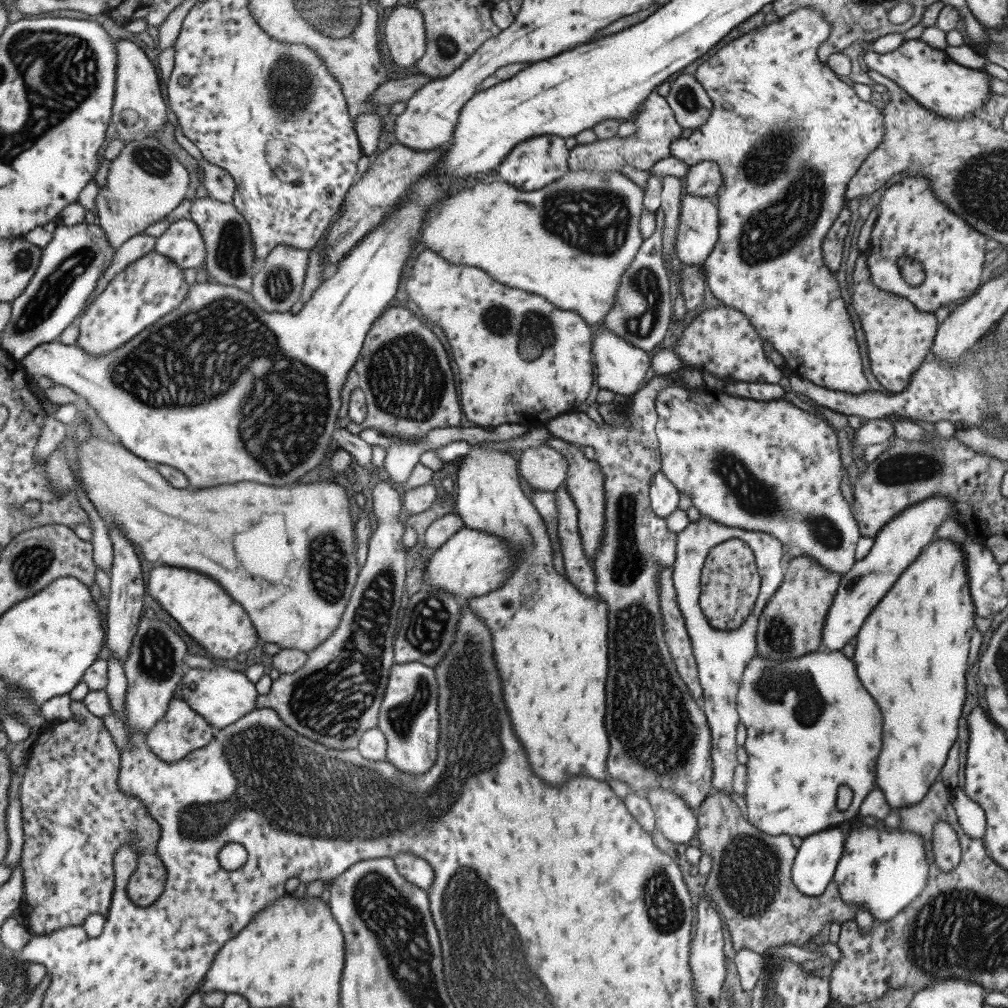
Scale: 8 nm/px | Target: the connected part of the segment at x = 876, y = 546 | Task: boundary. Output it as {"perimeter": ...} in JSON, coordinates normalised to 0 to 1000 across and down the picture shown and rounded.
{"perimeter":[[[926,492],[904,500],[881,516],[868,532],[862,548],[833,572],[829,589],[826,592],[814,626],[816,646],[834,646],[836,641],[851,628],[855,617],[892,573],[892,570],[912,552],[914,544],[927,534],[928,525],[938,515],[943,514],[945,498],[939,498],[934,492]]]}

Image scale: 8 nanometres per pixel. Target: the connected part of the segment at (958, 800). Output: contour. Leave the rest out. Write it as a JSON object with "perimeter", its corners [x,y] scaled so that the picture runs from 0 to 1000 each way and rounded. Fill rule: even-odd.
{"perimeter":[[[945,785],[945,804],[953,823],[964,832],[971,832],[977,825],[977,808],[975,803],[961,793],[955,785]]]}

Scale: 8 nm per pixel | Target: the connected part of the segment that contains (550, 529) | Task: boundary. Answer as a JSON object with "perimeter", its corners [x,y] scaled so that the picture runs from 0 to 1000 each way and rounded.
{"perimeter":[[[528,485],[526,497],[529,499],[531,506],[536,510],[542,524],[543,533],[545,534],[547,545],[547,557],[549,564],[557,571],[561,570],[561,565],[556,548],[556,537],[553,530],[553,495],[551,487],[533,488]]]}

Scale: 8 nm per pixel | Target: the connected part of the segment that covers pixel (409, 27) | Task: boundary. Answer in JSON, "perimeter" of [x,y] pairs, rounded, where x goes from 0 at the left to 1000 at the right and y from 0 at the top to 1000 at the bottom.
{"perimeter":[[[402,2],[389,7],[380,22],[384,50],[396,66],[411,65],[422,50],[420,15]]]}

